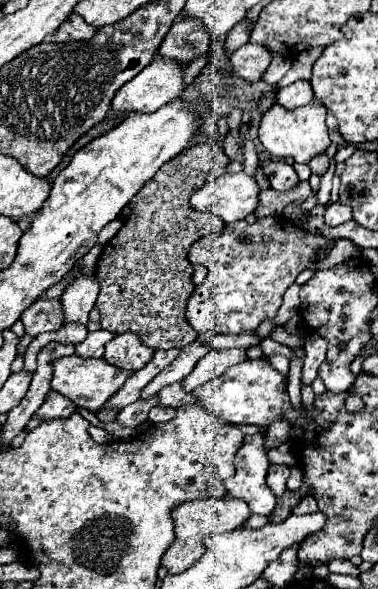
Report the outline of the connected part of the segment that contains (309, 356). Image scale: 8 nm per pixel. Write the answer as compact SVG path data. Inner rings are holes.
M309 335L305 339L305 347L303 349L305 349L305 363L303 363L303 379L301 381L309 385L317 377L317 369L319 369L319 365L325 359L327 345L325 345L323 337Z

